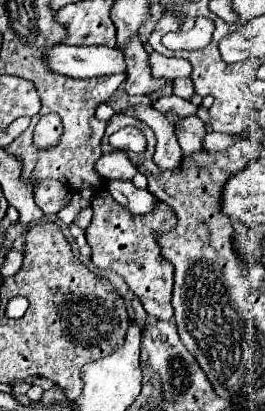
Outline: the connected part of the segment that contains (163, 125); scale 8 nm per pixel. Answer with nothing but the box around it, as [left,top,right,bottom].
[125,103,181,169]

